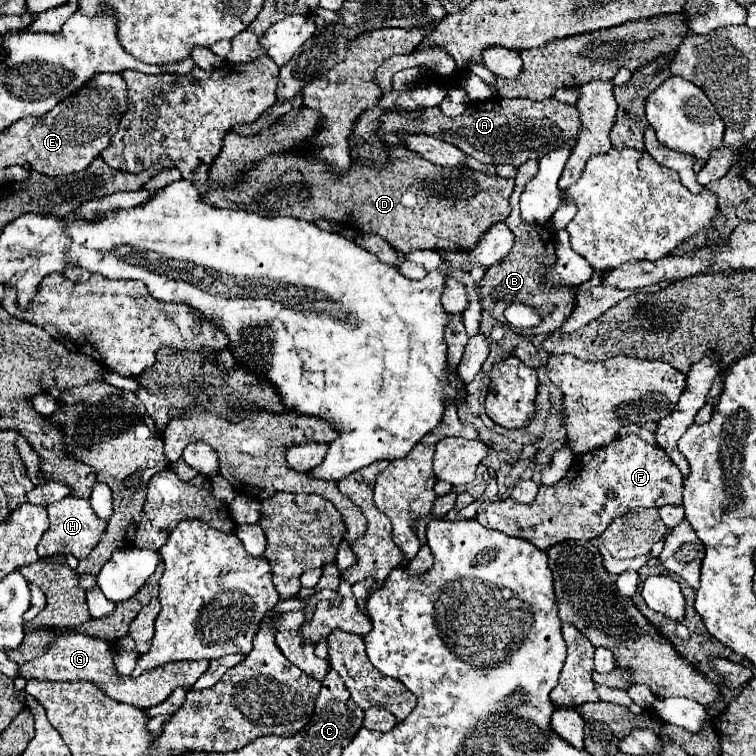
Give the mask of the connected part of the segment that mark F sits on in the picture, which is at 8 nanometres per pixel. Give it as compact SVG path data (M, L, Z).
M625 434L617 436L611 444L601 446L597 450L591 450L587 454L579 454L573 466L569 468L567 476L561 478L553 486L541 486L537 498L531 504L519 504L513 498L507 500L497 500L487 504L483 510L477 512L477 520L491 530L505 532L507 536L523 538L537 546L539 550L547 550L557 542L563 540L591 540L601 536L607 526L627 514L633 508L661 508L665 504L681 504L683 500L683 478L677 466L665 458L665 452L661 452L659 446L653 446L639 438L637 434Z

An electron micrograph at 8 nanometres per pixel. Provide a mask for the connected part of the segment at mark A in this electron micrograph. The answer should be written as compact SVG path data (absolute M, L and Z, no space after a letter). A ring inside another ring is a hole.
M493 98L489 102L471 102L457 118L447 118L439 108L429 108L419 112L391 112L381 120L381 134L385 134L389 146L401 144L399 132L429 134L459 146L467 156L473 156L485 164L513 164L515 168L527 160L539 160L551 148L575 138L579 128L581 124L577 108L561 104L555 98L541 102Z

